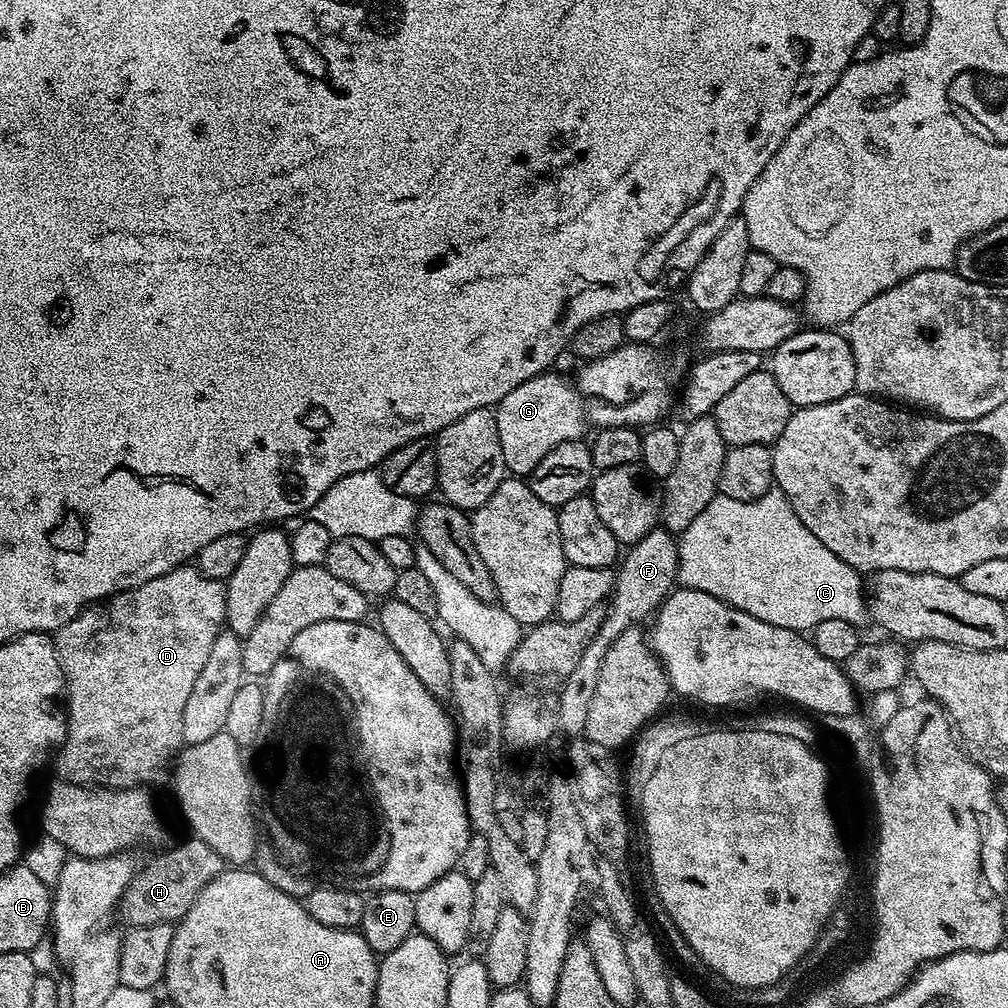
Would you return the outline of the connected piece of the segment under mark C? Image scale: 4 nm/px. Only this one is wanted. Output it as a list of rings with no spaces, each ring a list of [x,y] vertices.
[[[775,486],[766,494],[762,494],[762,498],[750,502],[742,502],[734,498],[726,498],[723,494],[717,494],[710,502],[710,506],[706,506],[706,510],[702,510],[702,514],[698,514],[698,518],[694,518],[694,522],[690,522],[690,526],[686,526],[686,530],[679,533],[676,579],[685,588],[702,590],[702,594],[710,594],[714,598],[726,602],[730,607],[742,610],[762,622],[770,622],[770,626],[782,626],[786,630],[794,630],[801,634],[811,633],[812,628],[818,626],[818,622],[826,622],[829,618],[842,618],[857,626],[863,625],[863,620],[869,619],[866,584],[861,573],[846,566],[846,562],[842,562],[842,558],[838,558],[838,554],[826,550],[826,546],[822,546],[822,542],[818,542],[818,538],[814,538],[814,534],[810,534],[810,530],[806,530],[806,526],[802,526],[802,518],[798,518],[798,514],[794,514],[786,494],[781,488]]]

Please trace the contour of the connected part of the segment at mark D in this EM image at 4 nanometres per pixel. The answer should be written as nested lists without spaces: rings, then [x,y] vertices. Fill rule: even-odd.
[[[181,566],[162,574],[158,578],[150,578],[137,588],[125,592],[118,592],[95,604],[90,604],[70,622],[66,622],[54,633],[56,653],[64,671],[64,686],[66,689],[66,719],[68,732],[59,749],[56,760],[55,775],[61,780],[68,780],[71,784],[92,785],[101,789],[139,788],[149,786],[160,775],[169,771],[181,751],[184,739],[182,738],[182,710],[186,710],[186,701],[190,698],[190,690],[194,690],[194,682],[198,678],[202,666],[206,666],[206,657],[214,646],[214,638],[226,624],[226,587],[221,581],[206,578],[200,569],[195,566]]]

